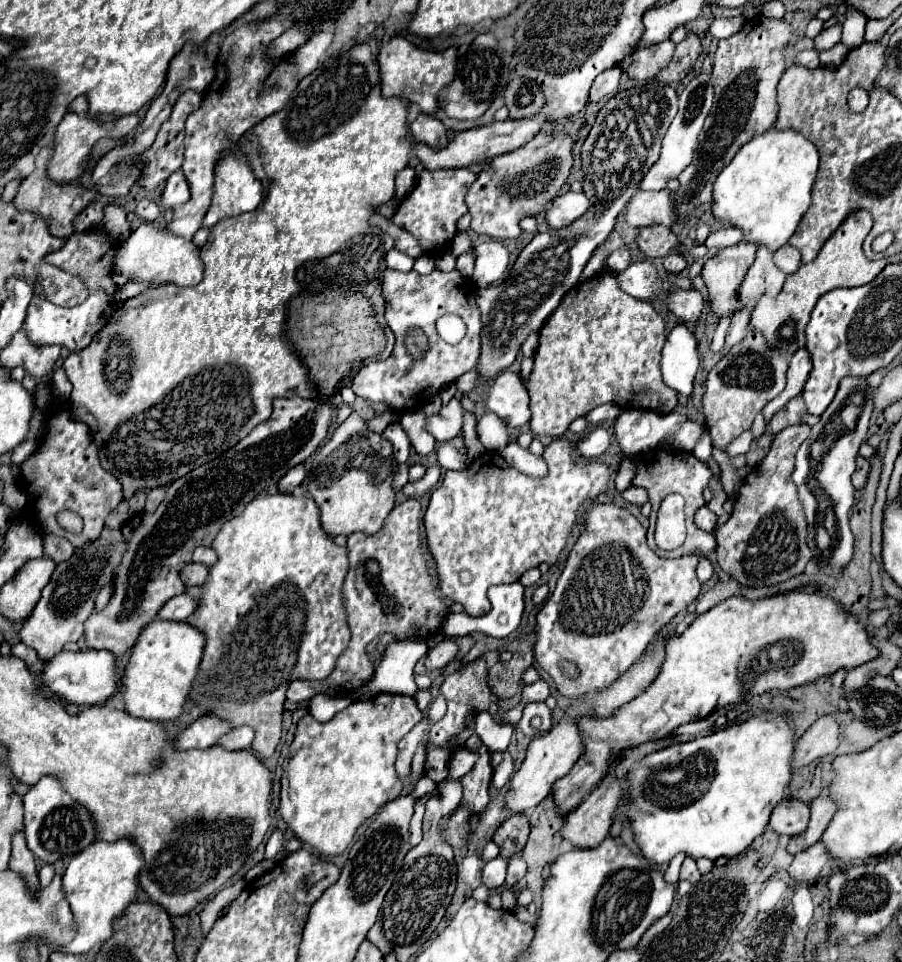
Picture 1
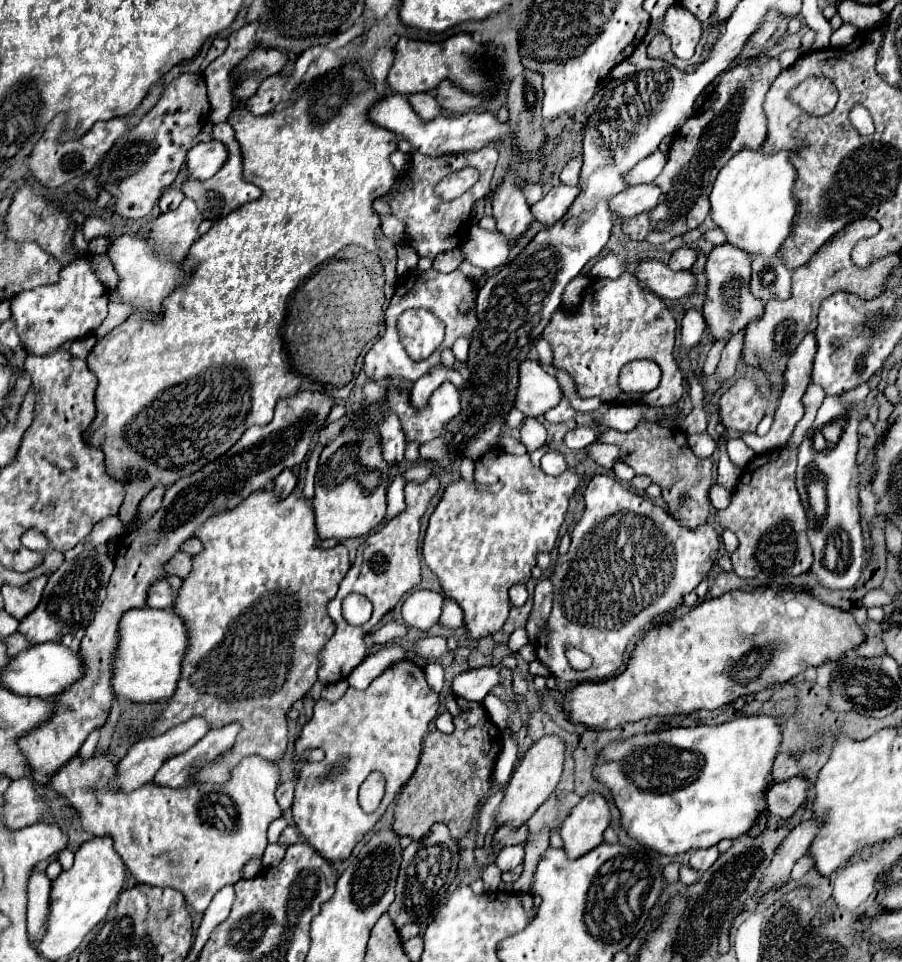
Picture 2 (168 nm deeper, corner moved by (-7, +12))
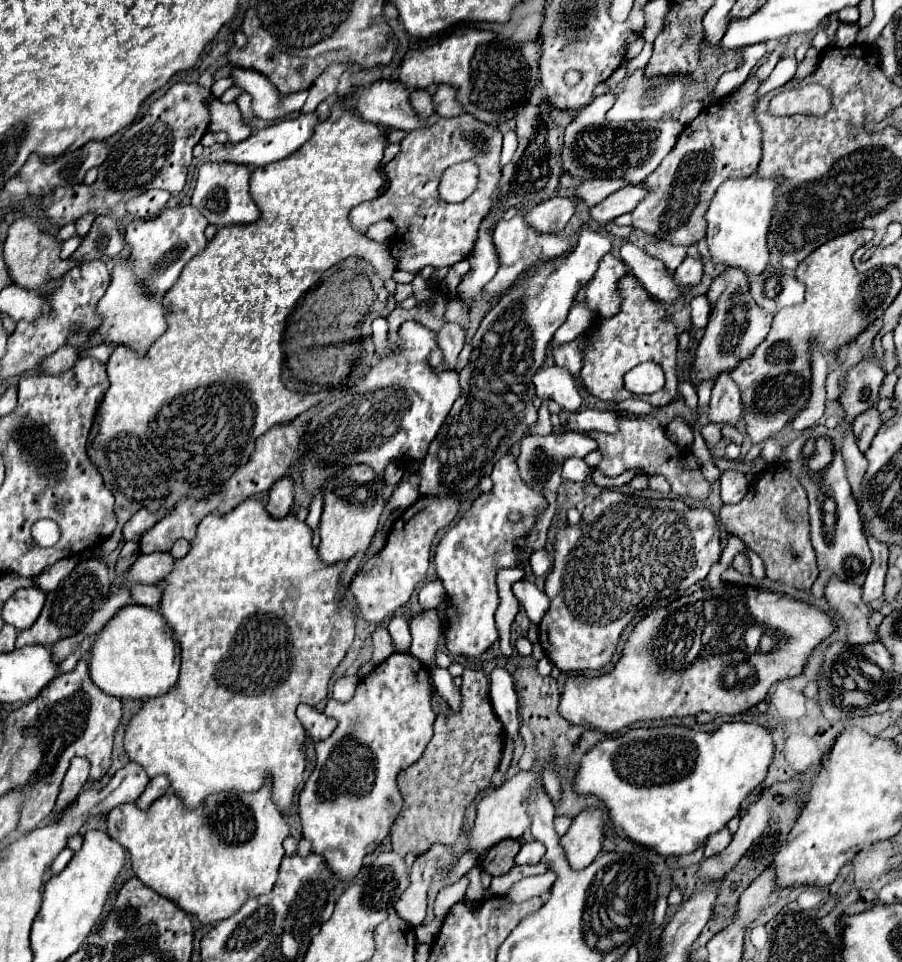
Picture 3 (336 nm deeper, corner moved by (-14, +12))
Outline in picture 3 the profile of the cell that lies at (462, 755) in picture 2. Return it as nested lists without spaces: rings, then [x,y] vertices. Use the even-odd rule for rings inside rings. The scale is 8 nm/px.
[[[465,669],[461,709],[457,713],[449,707],[439,711],[435,735],[425,753],[397,777],[403,809],[389,829],[391,849],[399,855],[423,855],[435,843],[453,845],[461,833],[465,809],[489,787],[491,775],[499,767],[503,741],[505,729],[493,711],[487,675],[481,669]]]

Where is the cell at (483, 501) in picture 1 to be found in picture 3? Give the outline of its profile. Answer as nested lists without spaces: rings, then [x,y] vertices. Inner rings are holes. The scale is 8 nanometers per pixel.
[[[511,453],[495,463],[491,479],[493,491],[479,495],[473,507],[457,521],[457,525],[447,529],[445,537],[435,549],[437,575],[445,585],[447,601],[459,611],[455,619],[445,623],[443,643],[451,653],[463,657],[479,657],[499,639],[493,619],[499,605],[495,585],[497,571],[501,567],[519,565],[519,545],[515,541],[523,539],[533,529],[535,519],[547,509],[547,501],[523,483],[517,469],[517,459]],[[511,511],[519,511],[523,519],[519,523],[511,523]]]

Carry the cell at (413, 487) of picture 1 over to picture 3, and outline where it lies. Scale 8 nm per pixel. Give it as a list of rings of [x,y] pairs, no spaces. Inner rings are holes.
[[[421,497],[395,521],[387,545],[375,557],[371,557],[363,569],[351,581],[351,593],[359,605],[359,613],[369,623],[379,623],[383,617],[391,617],[401,605],[405,605],[417,583],[425,581],[429,567],[429,551],[435,533],[449,525],[457,517],[459,503],[453,497]]]

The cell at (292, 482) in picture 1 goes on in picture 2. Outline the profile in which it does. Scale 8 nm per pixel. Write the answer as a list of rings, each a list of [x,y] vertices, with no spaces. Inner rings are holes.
[[[296,469],[282,471],[282,473],[274,479],[274,485],[276,485],[274,491],[280,493],[282,497],[286,497],[286,495],[292,493],[292,489],[296,487],[296,483],[298,483],[298,473],[296,473]]]

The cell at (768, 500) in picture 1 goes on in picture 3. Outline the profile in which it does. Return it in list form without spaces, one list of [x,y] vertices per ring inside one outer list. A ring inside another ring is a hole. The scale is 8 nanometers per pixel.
[[[771,465],[751,483],[751,489],[741,503],[723,507],[721,521],[727,531],[741,537],[747,547],[763,559],[769,579],[799,591],[809,591],[819,575],[819,569],[809,539],[807,507],[809,503],[803,485],[785,467],[779,465],[775,471],[775,465]]]

